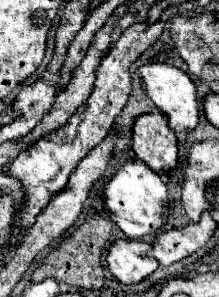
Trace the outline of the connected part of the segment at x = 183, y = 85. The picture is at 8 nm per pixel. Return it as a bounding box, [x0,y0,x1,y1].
[138,63,200,129]

